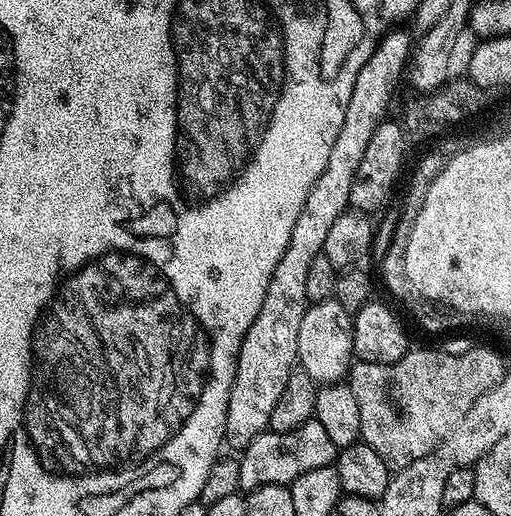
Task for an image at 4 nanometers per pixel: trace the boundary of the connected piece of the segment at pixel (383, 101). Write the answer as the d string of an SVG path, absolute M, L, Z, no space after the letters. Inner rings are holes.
M390 30L381 37L371 58L363 62L363 70L359 70L355 77L351 102L347 102L347 114L343 114L343 130L339 130L339 138L335 138L335 146L331 146L323 174L315 178L315 186L311 186L311 194L307 194L307 202L303 202L303 210L299 210L299 218L295 218L291 242L287 250L283 250L283 258L279 258L279 266L275 266L271 282L267 282L263 306L259 306L259 314L255 314L251 330L247 330L241 339L235 378L227 402L224 443L228 447L230 444L236 450L243 450L255 442L259 434L267 431L271 410L275 410L275 402L279 402L287 386L287 378L295 370L299 322L303 322L303 314L310 303L307 298L307 274L311 262L324 253L327 233L331 231L331 226L335 226L335 218L342 216L350 207L351 186L355 186L359 162L363 162L363 153L371 142L371 134L375 134L377 125L386 119L388 112L385 111L393 100L393 91L403 84L409 53L415 40L408 31L397 31L401 30Z

